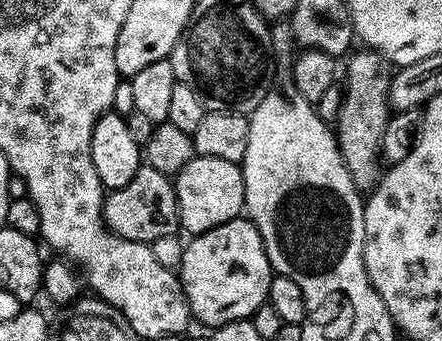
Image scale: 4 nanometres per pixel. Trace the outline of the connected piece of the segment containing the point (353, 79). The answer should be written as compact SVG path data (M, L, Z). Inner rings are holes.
M374 51L362 52L352 52L346 58L346 61L348 60L347 85L342 86L343 102L337 122L337 140L343 162L351 172L353 183L360 191L370 191L375 188L381 176L379 144L389 116L391 73L388 62L378 53Z

